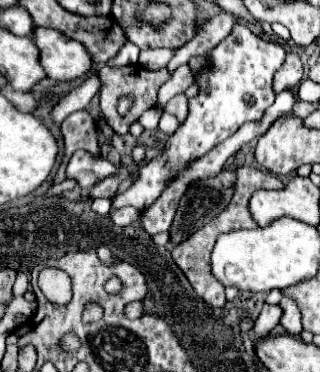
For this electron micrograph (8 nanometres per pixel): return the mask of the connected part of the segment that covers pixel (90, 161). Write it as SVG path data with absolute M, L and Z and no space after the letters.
M84 150L74 152L66 166L66 178L74 178L82 188L92 188L96 182L104 180L114 172L116 166L110 160L102 156L92 156Z

